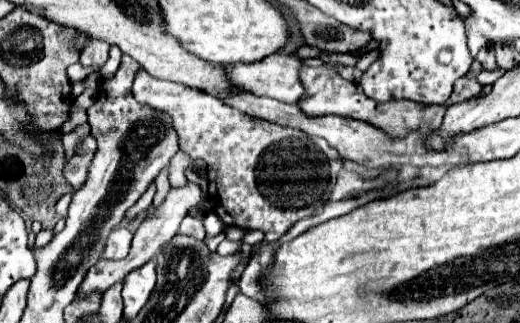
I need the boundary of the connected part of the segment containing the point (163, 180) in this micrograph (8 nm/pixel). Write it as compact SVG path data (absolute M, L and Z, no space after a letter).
M164 169L164 171L156 177L154 182L157 191L152 204L154 207L158 207L158 205L162 203L162 199L164 199L164 195L168 195L168 189L170 189L170 183L168 183L168 169Z

